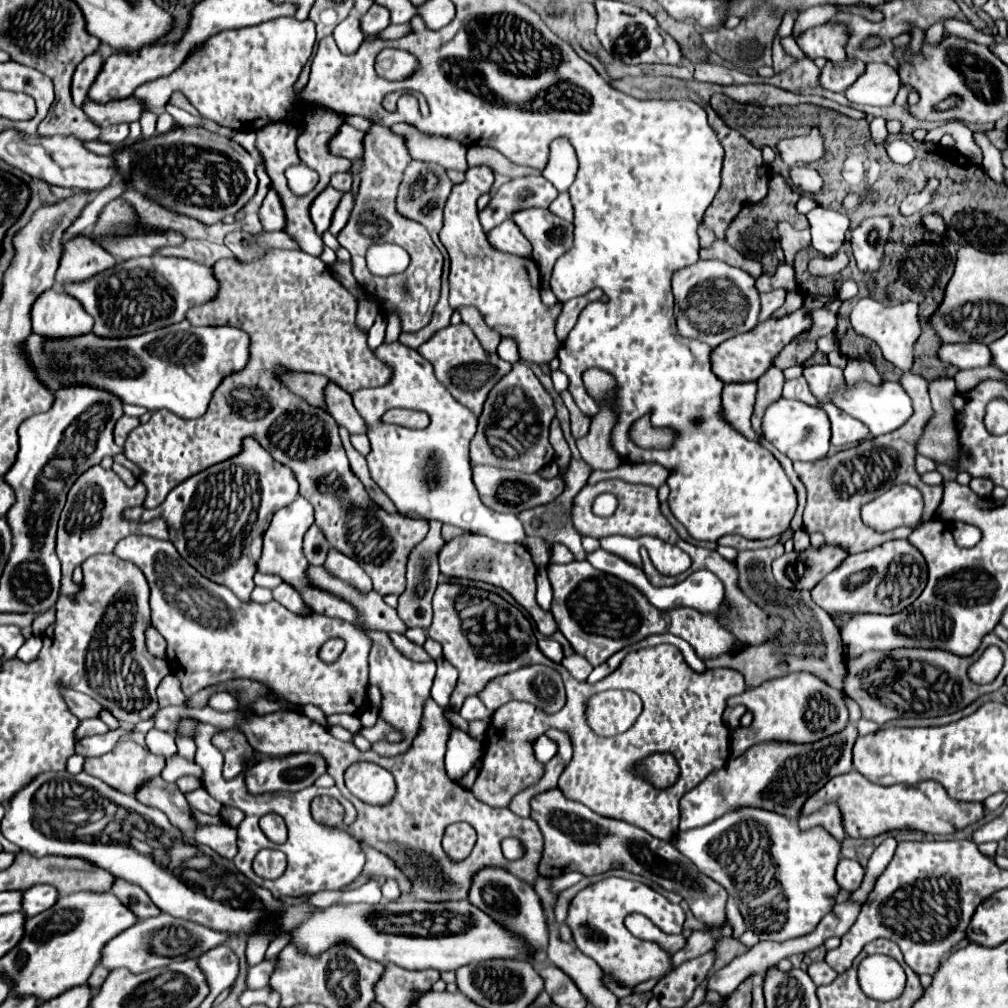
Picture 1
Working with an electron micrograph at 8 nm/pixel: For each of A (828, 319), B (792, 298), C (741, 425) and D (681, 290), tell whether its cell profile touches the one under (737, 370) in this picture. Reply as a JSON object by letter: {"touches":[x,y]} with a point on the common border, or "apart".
{"A":{"touches":[809,319]},"B":{"touches":[796,310]},"C":{"touches":[739,382]},"D":{"touches":[735,335]}}

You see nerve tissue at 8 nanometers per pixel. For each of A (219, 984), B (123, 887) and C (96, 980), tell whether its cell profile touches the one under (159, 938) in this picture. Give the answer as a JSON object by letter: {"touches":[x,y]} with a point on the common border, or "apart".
{"A":{"touches":[207,950]},"B":{"touches":[150,917]},"C":{"touches":[104,967]}}

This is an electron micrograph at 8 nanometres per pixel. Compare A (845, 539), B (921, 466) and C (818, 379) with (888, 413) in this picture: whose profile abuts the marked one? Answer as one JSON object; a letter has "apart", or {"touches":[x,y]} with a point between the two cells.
{"A":{"touches":[907,419]},"B":"apart","C":{"touches":[836,391]}}

